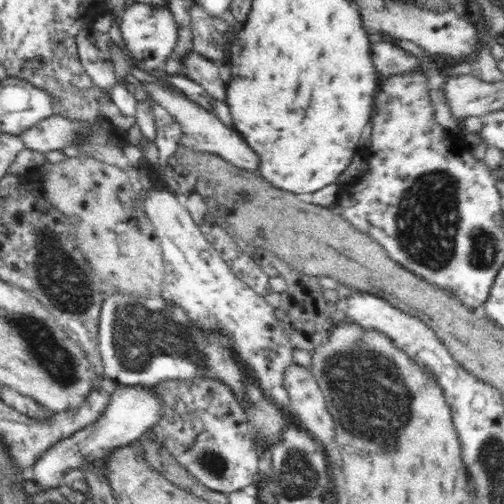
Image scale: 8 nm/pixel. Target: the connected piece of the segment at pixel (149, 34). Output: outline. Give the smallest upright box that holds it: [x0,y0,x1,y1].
[119,1,178,69]

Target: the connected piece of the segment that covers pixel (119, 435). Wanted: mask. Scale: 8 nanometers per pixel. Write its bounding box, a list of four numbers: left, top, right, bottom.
[31,385,163,491]

